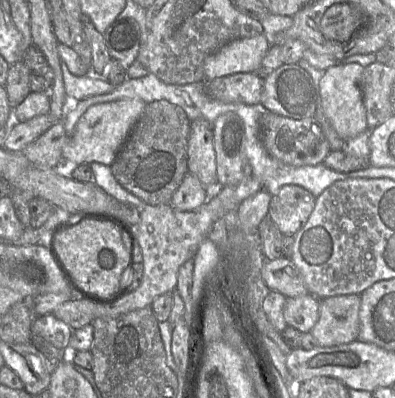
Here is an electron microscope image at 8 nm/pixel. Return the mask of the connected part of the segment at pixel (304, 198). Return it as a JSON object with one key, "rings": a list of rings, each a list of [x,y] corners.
{"rings":[[[284,185],[272,196],[268,216],[283,235],[296,235],[306,224],[316,197],[299,185]]]}

